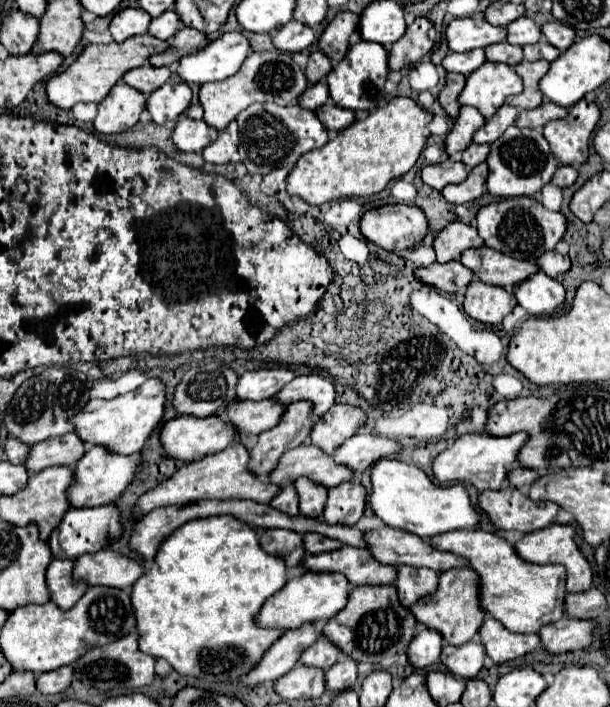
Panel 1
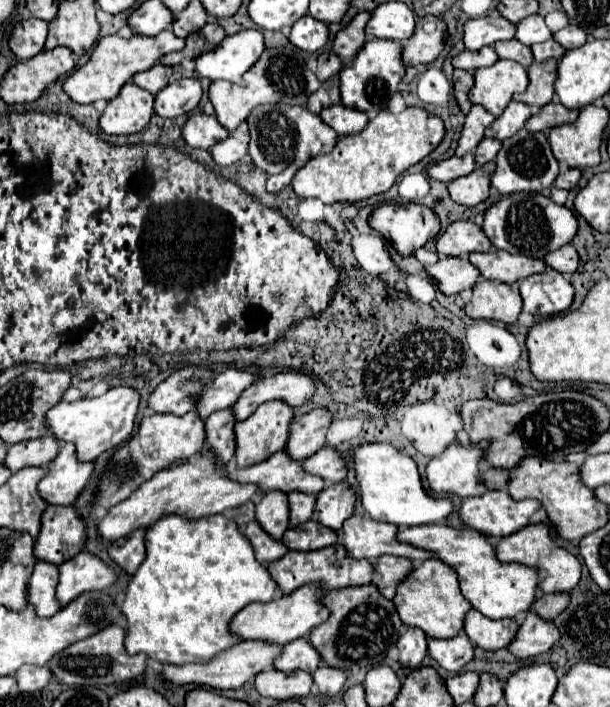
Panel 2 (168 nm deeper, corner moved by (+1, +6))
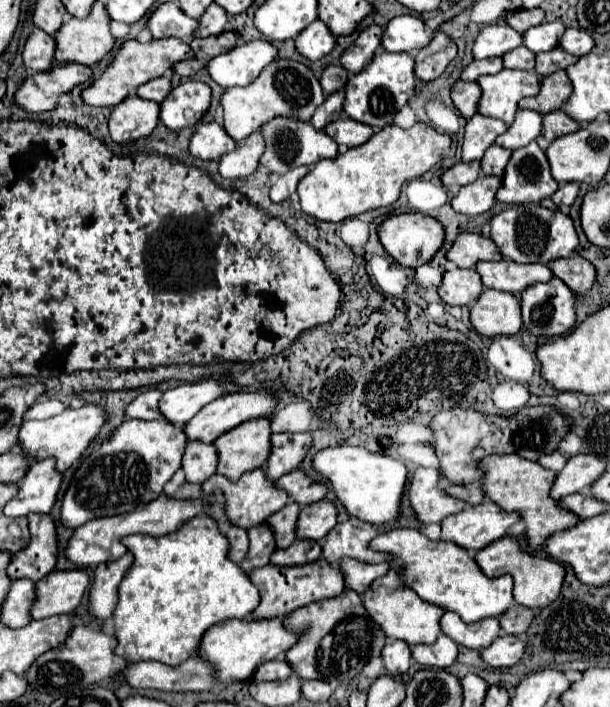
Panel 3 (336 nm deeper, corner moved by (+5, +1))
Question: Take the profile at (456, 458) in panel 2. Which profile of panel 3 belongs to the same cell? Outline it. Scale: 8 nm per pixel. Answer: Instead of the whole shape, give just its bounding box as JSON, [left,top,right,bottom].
[409,467,467,523]

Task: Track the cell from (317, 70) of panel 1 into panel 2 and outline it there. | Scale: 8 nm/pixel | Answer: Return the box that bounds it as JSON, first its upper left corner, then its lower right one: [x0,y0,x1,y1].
[317,54,343,82]

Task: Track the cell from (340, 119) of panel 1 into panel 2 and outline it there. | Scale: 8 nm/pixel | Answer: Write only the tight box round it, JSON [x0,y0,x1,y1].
[321,104,369,136]

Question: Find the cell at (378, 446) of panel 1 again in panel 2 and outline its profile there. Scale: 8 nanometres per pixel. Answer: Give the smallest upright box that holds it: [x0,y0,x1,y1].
[303,446,347,484]

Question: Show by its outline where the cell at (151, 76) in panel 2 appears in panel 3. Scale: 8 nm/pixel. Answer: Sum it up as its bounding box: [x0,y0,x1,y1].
[137,77,171,103]

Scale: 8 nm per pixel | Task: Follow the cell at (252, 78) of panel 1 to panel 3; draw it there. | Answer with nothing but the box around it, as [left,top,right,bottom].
[221,59,323,141]

